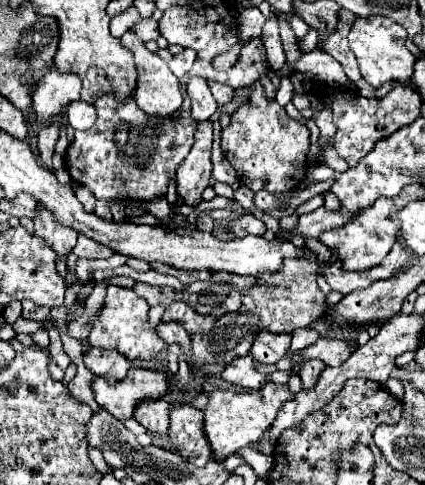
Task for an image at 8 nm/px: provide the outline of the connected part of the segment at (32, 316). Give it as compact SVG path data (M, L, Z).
M25 299L21 301L22 312L21 316L28 320L34 320L40 323L49 319L50 308L39 308L39 306L33 306L29 300Z

